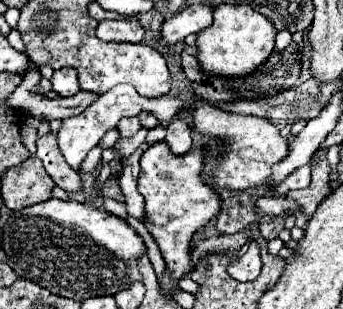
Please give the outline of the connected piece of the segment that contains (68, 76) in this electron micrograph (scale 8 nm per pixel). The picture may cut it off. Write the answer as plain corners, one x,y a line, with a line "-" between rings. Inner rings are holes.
61,68
55,70
53,78
51,78
53,90
61,96
73,96
79,92
79,82
77,82
77,72
75,68

